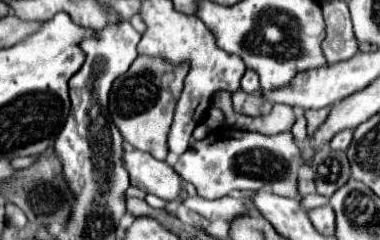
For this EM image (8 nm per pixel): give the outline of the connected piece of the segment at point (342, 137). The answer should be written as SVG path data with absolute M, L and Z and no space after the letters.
M348 129L348 131L338 131L334 137L332 137L332 141L330 141L330 145L332 145L332 149L346 149L348 145L350 145L350 141L352 141L352 129Z

